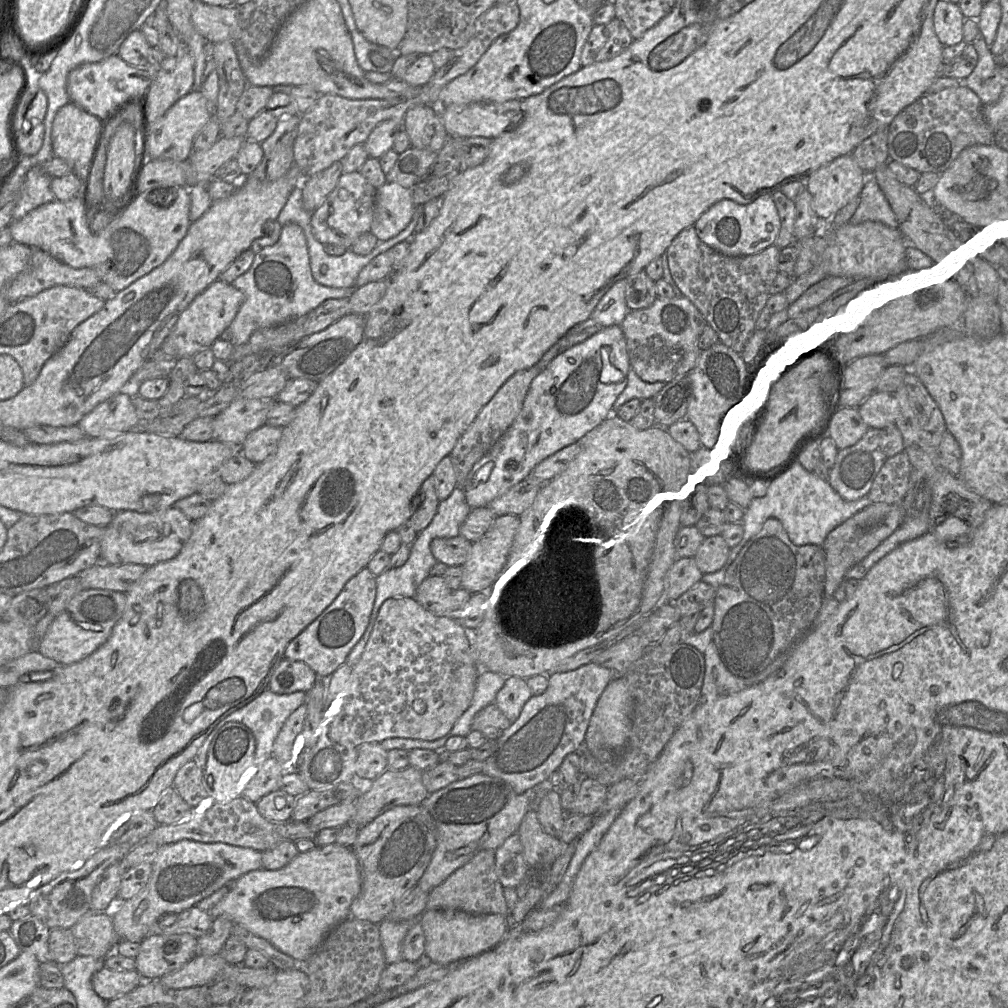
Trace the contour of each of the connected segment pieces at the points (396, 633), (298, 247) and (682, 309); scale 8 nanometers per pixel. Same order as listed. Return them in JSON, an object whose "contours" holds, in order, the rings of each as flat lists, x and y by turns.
{"contours":[[[395,597,380,608,366,648,353,667,349,688,333,713,329,737,344,745,381,743,390,737,435,740,446,735,469,707,478,675,470,632,458,621,426,610,415,598]],[[295,223,282,227,278,241,262,248,255,254,251,267,232,283,245,295,245,300,226,331,227,338,234,346,245,344,253,332,283,324,295,318,305,317,309,312,328,299,349,298,354,288,332,288,317,283,311,273,310,258,303,229]],[[657,297,648,308,629,311,621,323,630,365,645,382,670,383,688,377,695,367,701,349,698,339,706,320,686,297]]]}

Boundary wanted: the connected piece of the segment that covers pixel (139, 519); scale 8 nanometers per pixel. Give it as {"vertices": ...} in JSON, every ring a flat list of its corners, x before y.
{"vertices":[[171,506,155,513,135,511,116,512,113,520,105,527,101,542,101,562,110,565,141,564,146,567,174,558,191,536,193,521,181,510]]}

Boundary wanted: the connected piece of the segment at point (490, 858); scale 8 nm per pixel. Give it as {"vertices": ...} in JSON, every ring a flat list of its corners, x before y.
{"vertices":[[495,850,479,851,469,862,429,892,426,910,437,909,462,910,470,914,509,914,503,886,496,874]]}

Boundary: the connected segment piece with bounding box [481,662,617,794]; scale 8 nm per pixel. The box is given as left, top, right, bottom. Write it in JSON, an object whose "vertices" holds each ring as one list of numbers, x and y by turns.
{"vertices":[[595,663,548,676,548,686,539,695,532,695,519,716,496,739,496,749,483,761,482,772,508,783,523,794,537,786,555,771,563,759,585,747,585,736,596,704,617,673]]}

